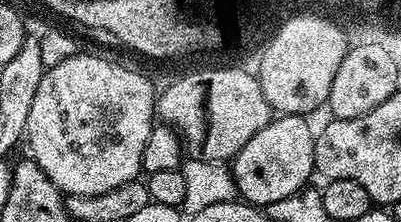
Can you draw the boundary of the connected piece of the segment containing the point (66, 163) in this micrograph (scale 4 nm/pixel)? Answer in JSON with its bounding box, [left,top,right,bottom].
[26,54,157,196]

